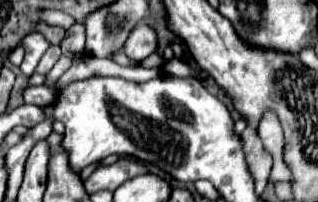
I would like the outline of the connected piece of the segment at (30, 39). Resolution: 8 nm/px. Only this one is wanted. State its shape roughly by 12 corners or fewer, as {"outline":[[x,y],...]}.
{"outline":[[29,33],[19,47],[25,49],[20,70],[31,76],[51,43],[39,33]]}

